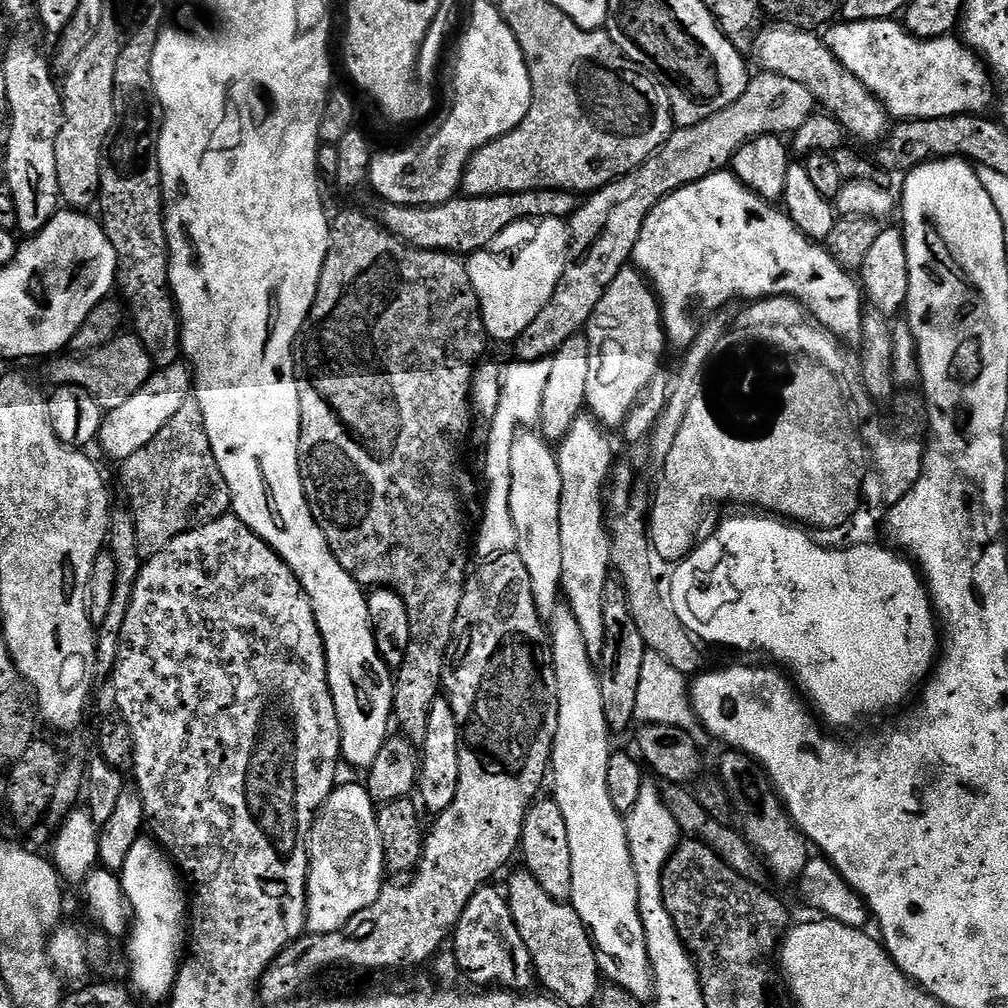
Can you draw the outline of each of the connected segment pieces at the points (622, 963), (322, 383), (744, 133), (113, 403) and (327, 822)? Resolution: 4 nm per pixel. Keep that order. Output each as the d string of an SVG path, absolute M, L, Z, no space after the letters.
M567 606L557 607L556 613L552 615L550 621L550 643L552 645L552 669L556 672L556 681L558 682L558 730L556 731L556 741L552 747L552 763L550 765L550 784L556 787L554 799L558 807L562 810L562 818L566 818L566 834L570 834L570 870L572 871L572 899L570 901L572 909L582 918L582 922L588 927L588 934L592 938L592 945L596 948L596 961L600 964L600 971L611 983L622 986L634 998L648 1002L653 999L654 985L652 982L652 967L648 957L648 947L646 946L646 934L642 926L640 917L640 899L638 898L638 878L630 858L630 846L628 845L628 826L625 817L610 802L610 794L606 786L606 770L608 769L608 758L610 747L608 748L608 723L606 716L602 711L602 690L598 686L596 677L596 668L594 667L593 657L588 655L586 642L582 642L582 630L578 630L578 622L574 622L574 614L570 614Z
M344 212L337 220L335 217L331 221L328 253L318 282L316 304L304 323L302 343L298 348L298 466L312 517L322 530L334 558L338 558L340 565L365 589L390 588L404 599L406 614L410 614L410 646L406 646L406 658L394 676L392 706L395 723L404 727L401 728L403 735L413 742L422 742L426 738L430 710L441 695L446 653L452 644L454 622L464 593L464 531L468 528L468 516L464 513L464 500L460 497L460 492L472 492L476 484L464 465L464 444L460 441L460 436L466 435L472 428L472 378L476 374L478 362L485 359L484 347L487 344L490 344L490 340L484 330L484 320L480 317L480 303L470 282L468 265L461 257L451 252L411 248L397 236L391 236L375 215Z
M772 72L759 75L749 79L738 102L694 126L676 128L668 141L642 167L591 193L587 197L588 204L581 203L577 207L570 217L564 273L542 314L538 314L538 318L534 318L534 322L530 322L530 326L526 326L523 334L515 340L517 361L549 359L562 342L581 335L587 329L588 319L594 314L602 294L606 294L610 282L618 278L618 270L632 260L638 234L642 234L642 226L658 202L685 184L698 182L711 172L725 171L736 151L748 140L759 136L787 137L796 132L806 118L813 116L814 101L804 84L790 82L790 78L782 78Z
M121 334L106 346L85 353L83 358L76 354L64 355L56 358L61 360L53 359L51 361L53 364L48 368L53 385L69 384L86 390L86 394L90 394L90 398L94 398L94 402L98 402L98 406L105 413L122 406L126 398L138 394L140 387L147 382L154 371L154 361L150 358L150 354L146 354L146 346L142 346L142 342L135 334L128 336Z
M344 784L333 788L332 793L320 808L316 820L312 823L312 834L308 838L308 932L314 934L330 934L354 914L366 910L380 896L380 889L386 883L384 851L382 850L382 834L378 834L376 821L377 805L367 787L360 784Z

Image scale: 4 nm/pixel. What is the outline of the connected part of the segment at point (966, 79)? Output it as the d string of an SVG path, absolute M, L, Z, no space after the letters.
M889 18L836 22L823 33L822 39L824 45L834 54L834 58L838 58L838 62L842 62L842 66L846 66L846 70L850 70L850 74L854 74L858 82L862 82L868 93L880 101L893 121L899 122L984 114L991 104L993 107L994 88L990 83L988 65L964 43L963 39L956 37L955 40L954 37L955 35L949 34L933 40L920 40L905 28L899 19Z

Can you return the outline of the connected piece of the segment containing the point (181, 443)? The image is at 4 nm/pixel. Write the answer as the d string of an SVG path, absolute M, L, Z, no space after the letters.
M189 402L142 446L130 458L120 465L120 484L128 495L126 507L134 518L134 530L138 536L138 554L147 558L158 554L178 534L189 532L197 524L205 524L217 520L219 516L229 515L232 506L232 495L226 486L226 478L222 478L222 470L218 470L218 462L214 458L214 450L210 446L210 434L206 434L206 422L202 410L194 402Z

